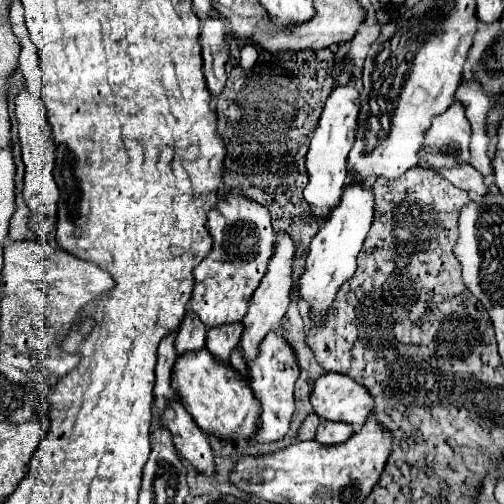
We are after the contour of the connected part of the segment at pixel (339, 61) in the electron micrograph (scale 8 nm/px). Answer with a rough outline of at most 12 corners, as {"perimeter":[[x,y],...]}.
{"perimeter":[[349,54],[335,58],[327,74],[335,86],[355,76],[355,62]]}

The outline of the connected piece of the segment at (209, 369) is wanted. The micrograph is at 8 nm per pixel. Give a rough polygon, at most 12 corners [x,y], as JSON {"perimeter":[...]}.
{"perimeter":[[203,348],[177,356],[173,388],[219,438],[257,432],[249,382]]}

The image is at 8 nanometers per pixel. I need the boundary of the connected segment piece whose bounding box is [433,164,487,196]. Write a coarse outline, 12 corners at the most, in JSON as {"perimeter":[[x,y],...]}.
{"perimeter":[[471,164],[433,170],[469,194],[487,194]]}

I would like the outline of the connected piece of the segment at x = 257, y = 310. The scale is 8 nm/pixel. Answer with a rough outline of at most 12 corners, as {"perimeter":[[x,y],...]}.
{"perimeter":[[279,232],[269,270],[243,318],[241,352],[279,330],[293,292],[295,244]]}

